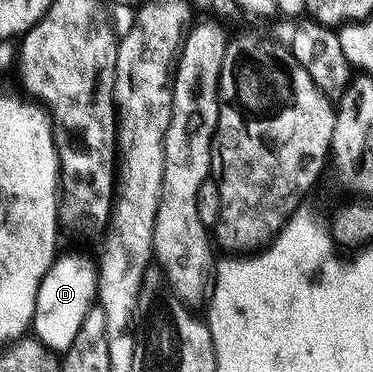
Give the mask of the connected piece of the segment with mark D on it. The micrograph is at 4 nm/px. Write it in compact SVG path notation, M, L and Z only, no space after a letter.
M60 254L37 289L36 310L33 313L32 332L38 341L56 353L64 353L73 343L81 323L94 306L97 296L98 266L85 255Z

